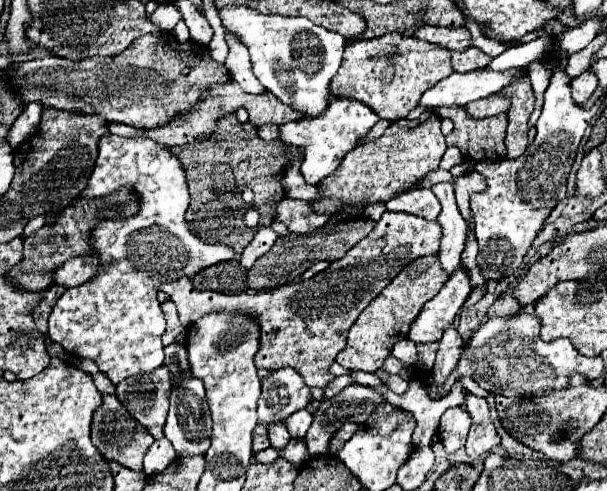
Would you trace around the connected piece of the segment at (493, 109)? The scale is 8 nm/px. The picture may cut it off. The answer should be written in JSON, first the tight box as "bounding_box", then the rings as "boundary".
{"bounding_box":[463,94,509,118],"boundary":[[[495,94],[495,96],[489,96],[489,98],[483,98],[483,100],[475,100],[475,102],[469,102],[463,106],[465,112],[473,118],[489,118],[489,116],[495,116],[495,114],[501,114],[505,110],[509,110],[509,100]]]}

